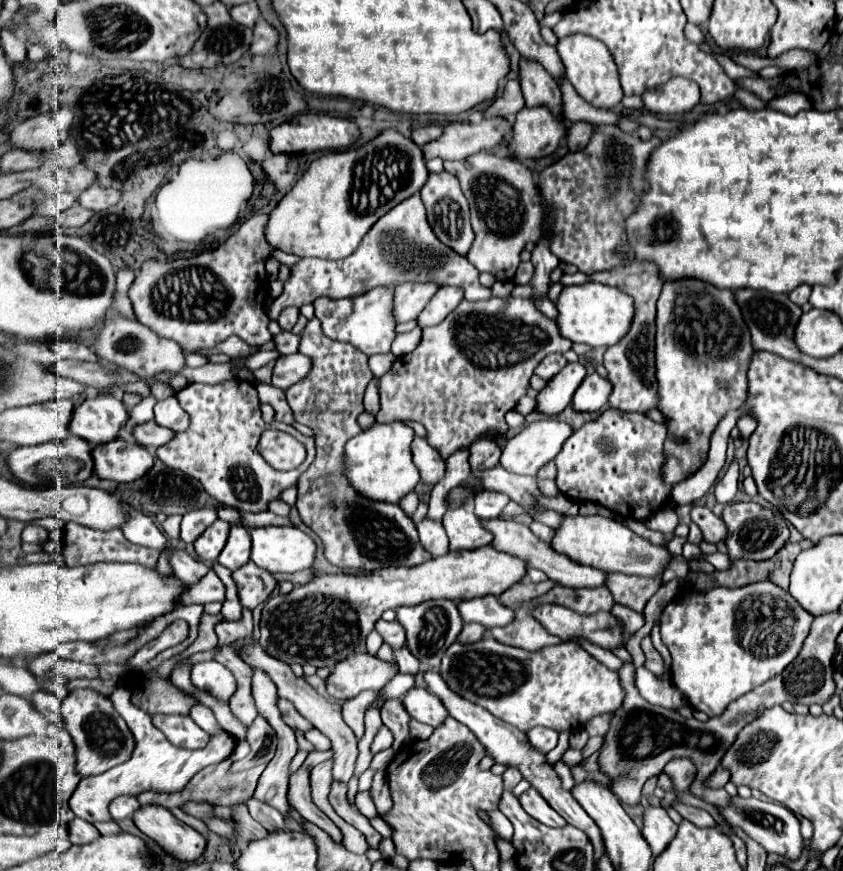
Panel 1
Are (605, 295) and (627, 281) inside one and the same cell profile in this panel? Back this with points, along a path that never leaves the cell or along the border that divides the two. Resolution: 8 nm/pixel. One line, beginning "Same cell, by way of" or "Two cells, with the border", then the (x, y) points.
Two cells, with the border (591, 281), (605, 283), (606, 285), (618, 288), (634, 300), (635, 313), (628, 332), (619, 342), (603, 350)

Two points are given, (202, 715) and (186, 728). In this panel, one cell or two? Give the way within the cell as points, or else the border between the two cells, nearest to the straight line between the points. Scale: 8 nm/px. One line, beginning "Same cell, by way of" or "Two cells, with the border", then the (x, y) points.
Two cells, with the border (190, 715), (191, 718), (203, 730), (206, 730), (209, 733), (210, 737)

